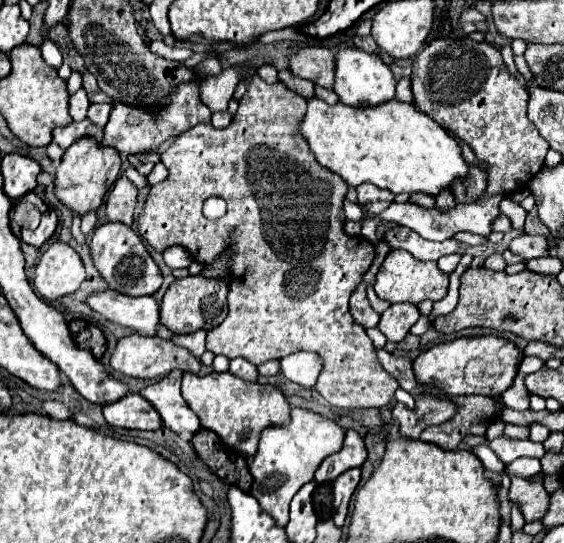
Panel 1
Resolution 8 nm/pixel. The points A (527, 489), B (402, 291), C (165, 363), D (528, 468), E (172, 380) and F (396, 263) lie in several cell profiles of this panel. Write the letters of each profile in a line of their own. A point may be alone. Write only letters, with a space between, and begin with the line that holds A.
A
B F
C
D
E

